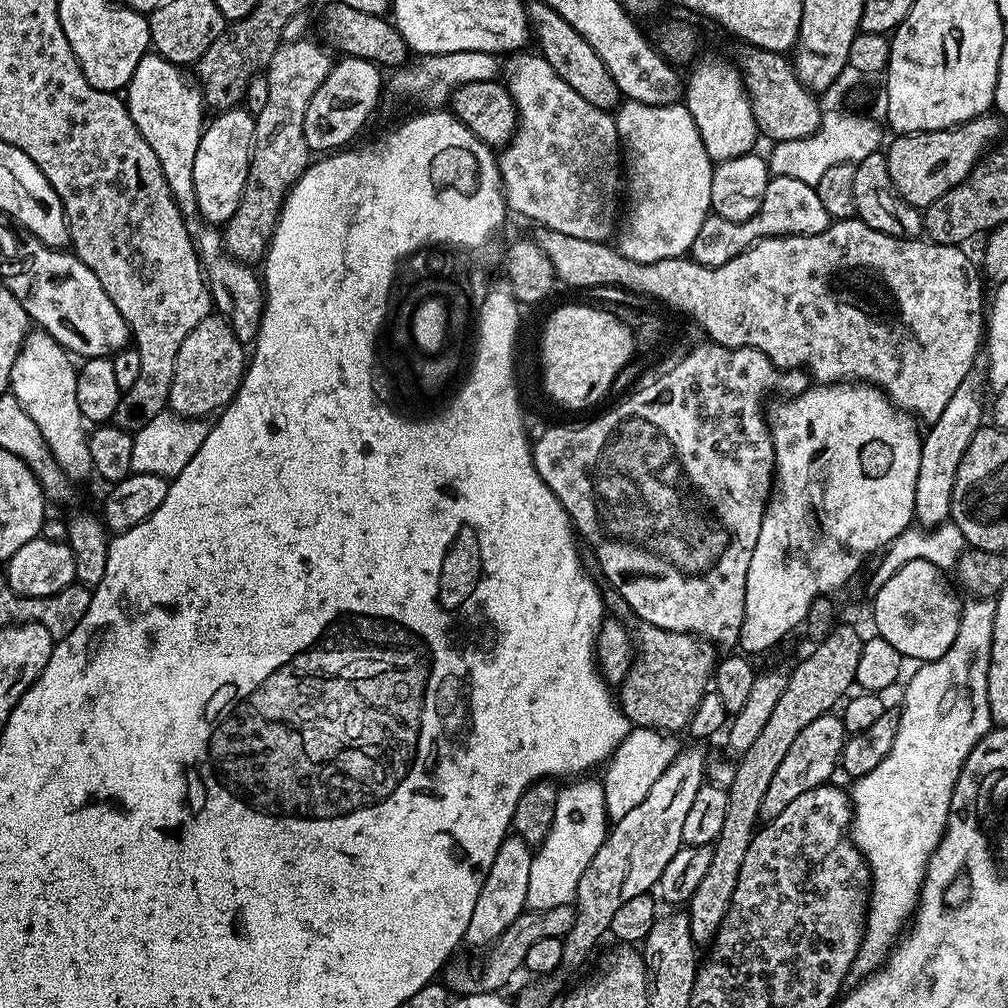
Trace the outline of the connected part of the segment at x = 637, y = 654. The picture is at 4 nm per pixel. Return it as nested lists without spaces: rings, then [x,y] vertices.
[[[611,586],[605,587],[602,595],[605,609],[627,623],[635,648],[630,670],[618,685],[618,703],[624,717],[629,725],[638,728],[653,728],[669,734],[683,733],[692,721],[694,710],[698,710],[698,702],[702,702],[713,683],[718,663],[717,645],[701,636],[662,630],[646,622],[633,613],[622,594]]]

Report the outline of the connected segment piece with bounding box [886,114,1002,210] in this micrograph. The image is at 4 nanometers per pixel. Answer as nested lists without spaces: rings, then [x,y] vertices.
[[[985,114],[953,128],[897,135],[896,141],[886,148],[890,182],[894,182],[896,194],[915,208],[923,210],[931,206],[946,190],[965,180],[972,167],[1001,139],[1000,124],[999,115]]]

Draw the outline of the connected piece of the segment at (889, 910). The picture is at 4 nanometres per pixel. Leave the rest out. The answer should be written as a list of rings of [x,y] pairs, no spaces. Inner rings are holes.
[[[972,598],[963,605],[961,625],[954,644],[940,658],[921,663],[904,688],[904,704],[900,708],[901,722],[890,752],[869,773],[855,777],[852,798],[850,835],[856,848],[864,855],[872,873],[872,887],[868,898],[868,918],[858,954],[852,963],[851,975],[871,976],[878,962],[888,959],[890,949],[911,921],[920,903],[920,888],[928,872],[928,863],[935,852],[944,828],[948,825],[950,798],[958,774],[974,746],[994,725],[988,701],[988,667],[992,657],[992,635],[996,601],[992,598]]]

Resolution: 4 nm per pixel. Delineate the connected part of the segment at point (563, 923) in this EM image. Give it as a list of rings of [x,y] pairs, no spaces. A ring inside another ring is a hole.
[[[572,904],[554,906],[550,910],[526,910],[514,923],[496,939],[496,943],[487,949],[488,961],[480,968],[476,977],[467,976],[458,969],[449,967],[446,984],[453,993],[465,994],[473,992],[501,991],[504,983],[517,971],[523,969],[524,959],[530,946],[534,946],[541,938],[563,938],[576,924],[576,909]],[[452,968],[452,969],[451,969]]]

